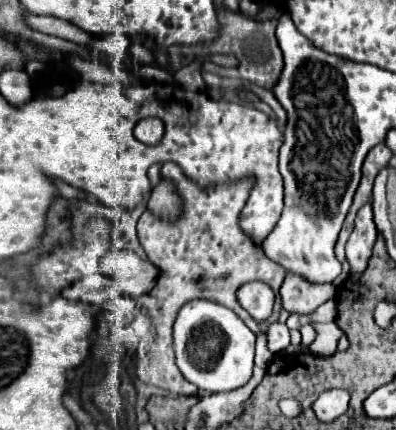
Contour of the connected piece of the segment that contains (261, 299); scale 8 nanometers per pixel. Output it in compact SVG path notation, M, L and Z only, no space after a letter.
M250 281L244 283L238 291L236 297L238 303L258 321L266 323L268 317L274 313L274 291L264 283L264 281Z

